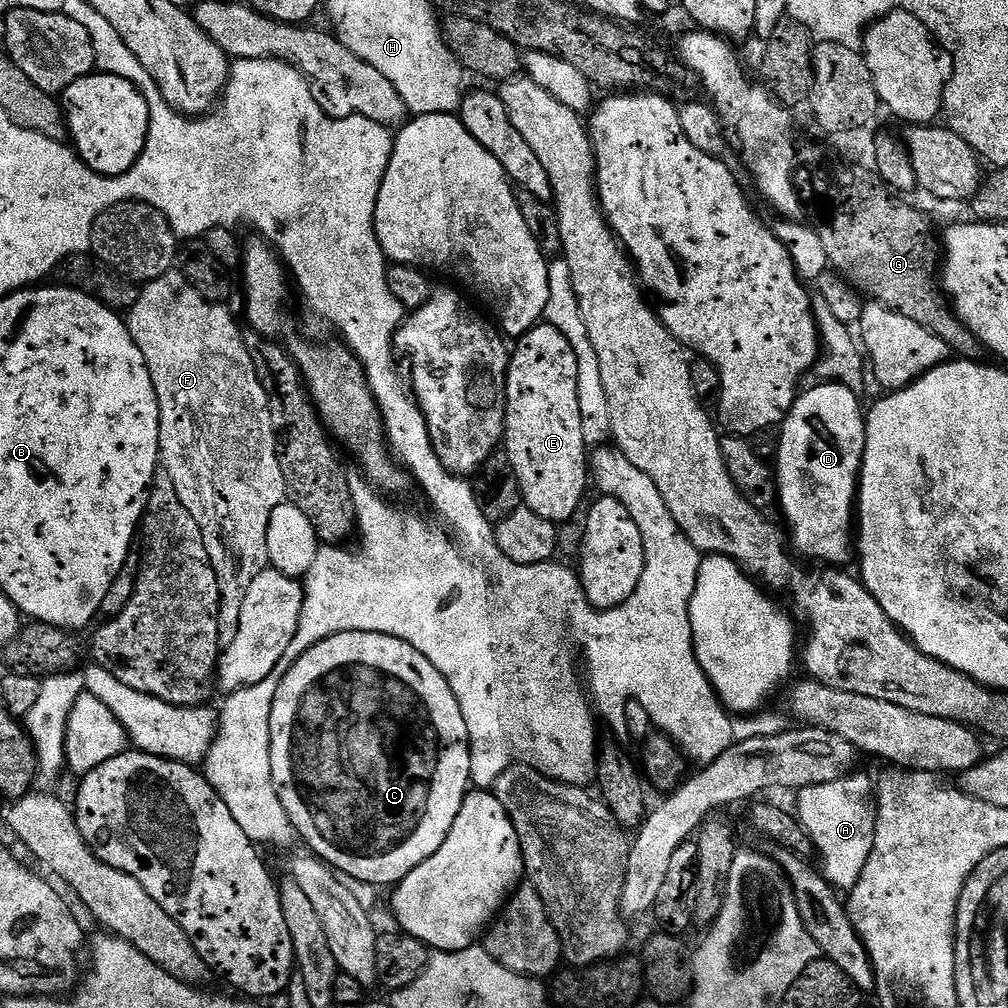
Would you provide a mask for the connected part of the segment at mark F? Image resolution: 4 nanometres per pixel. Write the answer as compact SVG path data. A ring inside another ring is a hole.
M179 270L167 272L162 278L152 280L149 284L143 285L139 289L136 300L131 308L126 312L126 323L130 338L142 350L142 358L150 370L150 378L154 382L154 394L158 398L160 407L160 458L162 467L170 474L170 479L174 481L174 490L178 490L178 498L182 506L198 522L198 530L202 530L202 542L206 546L206 554L212 563L214 574L218 578L218 590L220 591L220 609L218 610L218 642L221 649L230 646L234 642L234 637L238 634L238 622L242 618L242 602L246 602L246 590L250 590L250 582L258 578L265 568L269 567L268 543L266 534L270 526L270 514L282 503L285 503L286 493L284 490L284 475L278 455L278 429L276 423L272 421L272 411L270 402L266 398L266 390L256 373L256 367L252 361L252 351L246 346L244 332L236 325L236 320L227 312L224 304L212 304L209 300L204 300L186 282L186 278Z

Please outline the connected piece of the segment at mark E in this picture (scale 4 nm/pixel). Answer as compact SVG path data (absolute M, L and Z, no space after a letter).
M547 322L531 328L517 344L520 345L511 349L508 377L504 379L502 452L516 476L523 507L560 526L579 510L580 499L590 488L590 452L582 438L582 414L578 410L578 360L566 336Z

